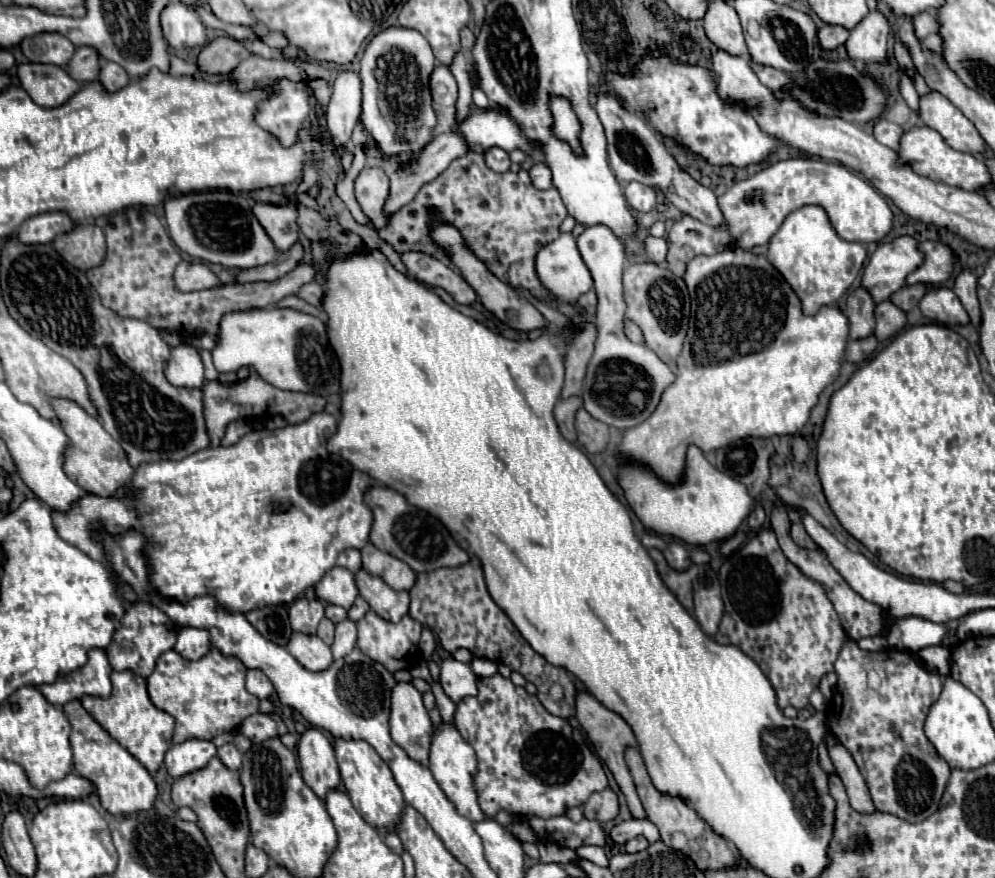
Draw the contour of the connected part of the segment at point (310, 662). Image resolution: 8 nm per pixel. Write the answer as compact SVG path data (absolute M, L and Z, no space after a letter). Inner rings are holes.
M294 633L288 647L290 655L308 671L324 671L332 665L332 651L318 635L298 635Z

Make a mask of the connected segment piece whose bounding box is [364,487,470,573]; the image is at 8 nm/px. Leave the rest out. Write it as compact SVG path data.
M368 487L364 493L364 503L374 513L370 543L394 557L400 557L416 573L432 571L436 567L460 567L468 563L468 553L458 547L446 527L426 511L406 503L406 499L396 491L388 487Z

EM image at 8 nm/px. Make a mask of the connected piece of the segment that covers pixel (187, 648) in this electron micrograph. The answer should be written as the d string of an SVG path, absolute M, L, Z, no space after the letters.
M184 627L178 633L178 641L174 645L174 649L190 661L198 661L200 657L204 657L210 649L210 631L208 629L198 629L198 627Z

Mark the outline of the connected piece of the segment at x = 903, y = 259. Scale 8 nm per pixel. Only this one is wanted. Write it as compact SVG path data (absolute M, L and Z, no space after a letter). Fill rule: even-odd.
M902 235L890 243L878 245L870 257L862 287L870 291L876 303L890 299L894 291L906 285L906 277L924 261L924 253L918 249L918 241L910 235Z

